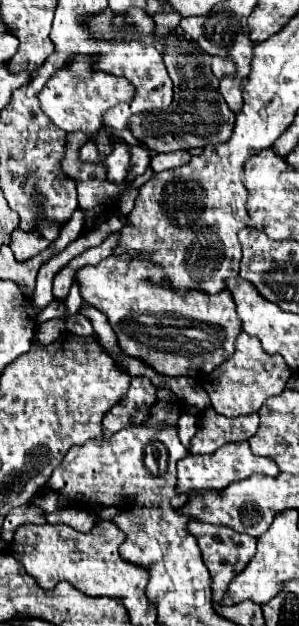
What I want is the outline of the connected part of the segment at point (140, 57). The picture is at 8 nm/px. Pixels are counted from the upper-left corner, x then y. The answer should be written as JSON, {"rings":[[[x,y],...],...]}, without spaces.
{"rings":[[[111,43],[111,49],[101,55],[101,59],[95,63],[95,69],[101,69],[101,71],[113,73],[113,75],[123,75],[137,87],[137,95],[131,103],[117,105],[103,115],[103,125],[107,125],[107,127],[129,129],[129,119],[135,113],[167,109],[173,103],[173,83],[165,69],[163,57],[155,47],[141,47],[139,43]]]}

